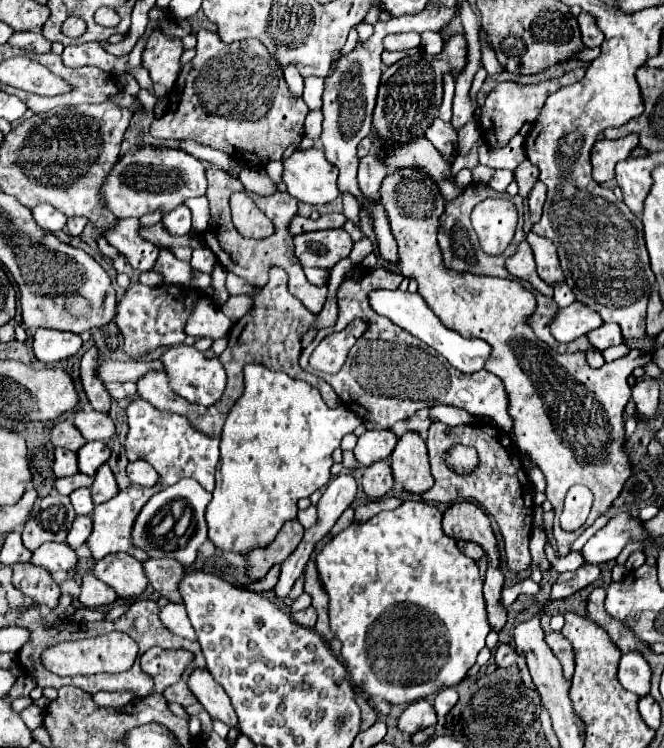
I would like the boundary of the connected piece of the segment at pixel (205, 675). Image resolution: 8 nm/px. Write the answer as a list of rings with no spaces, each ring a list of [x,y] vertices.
[[[194,669],[188,677],[188,687],[202,703],[202,707],[210,713],[210,717],[218,717],[228,727],[238,727],[238,717],[230,705],[230,699],[226,697],[222,685],[216,683],[214,677],[210,677],[208,669]]]

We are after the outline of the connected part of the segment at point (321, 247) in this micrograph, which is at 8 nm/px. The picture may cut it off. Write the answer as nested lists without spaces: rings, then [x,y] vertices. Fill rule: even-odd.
[[[330,229],[296,235],[294,245],[302,267],[320,267],[330,271],[340,259],[350,255],[352,239],[344,229]]]

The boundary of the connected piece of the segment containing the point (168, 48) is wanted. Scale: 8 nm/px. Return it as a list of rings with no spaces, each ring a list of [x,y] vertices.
[[[158,25],[148,37],[148,45],[142,53],[142,67],[150,71],[156,97],[168,97],[174,81],[180,73],[180,57],[184,45],[180,39],[168,39],[160,33]]]

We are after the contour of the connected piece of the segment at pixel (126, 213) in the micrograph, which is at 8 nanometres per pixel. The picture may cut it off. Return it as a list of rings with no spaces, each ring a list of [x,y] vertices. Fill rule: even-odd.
[[[142,147],[118,159],[102,187],[106,207],[116,217],[142,217],[156,209],[168,213],[174,207],[182,205],[186,199],[200,197],[204,193],[206,193],[204,165],[196,157],[180,149],[158,147]]]

